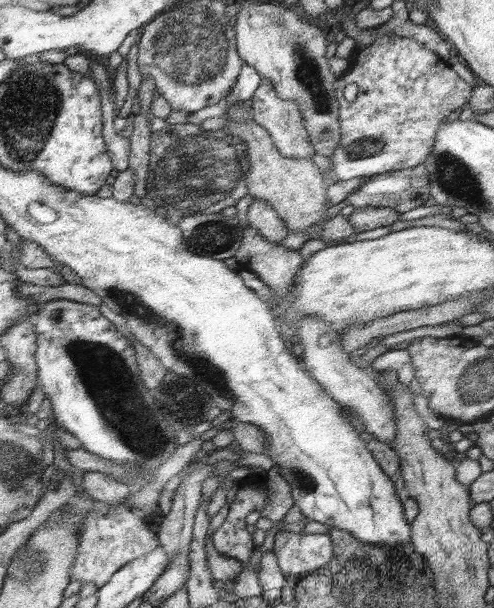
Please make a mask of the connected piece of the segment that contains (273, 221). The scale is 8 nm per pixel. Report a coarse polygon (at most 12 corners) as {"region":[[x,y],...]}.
{"region":[[254,200],[247,220],[259,235],[283,244],[290,232],[265,200]]}

